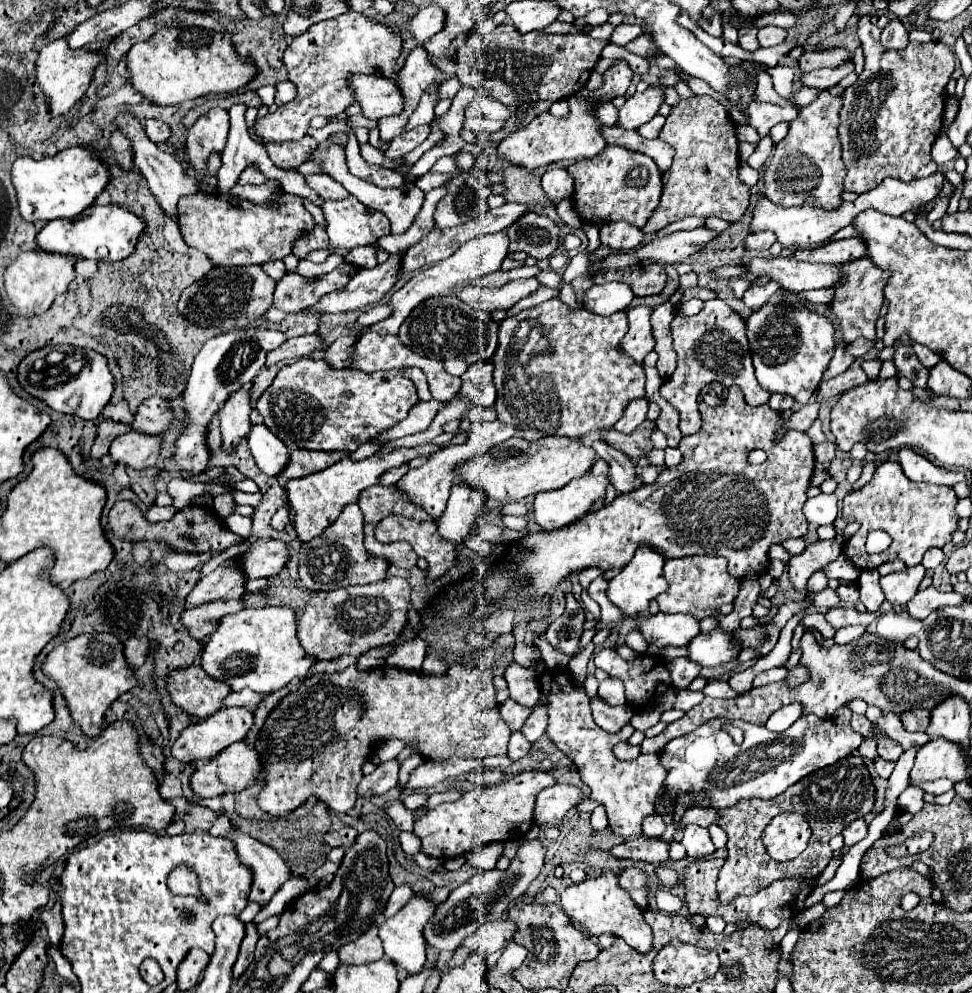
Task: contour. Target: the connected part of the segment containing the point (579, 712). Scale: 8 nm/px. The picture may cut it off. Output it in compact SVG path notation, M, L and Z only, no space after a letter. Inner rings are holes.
M546 668L542 674L540 674L540 694L542 698L538 700L536 706L544 706L548 710L548 726L546 726L546 736L550 738L550 742L554 742L554 746L558 750L562 750L572 762L574 766L578 768L580 772L580 778L586 786L590 786L592 790L592 800L598 800L604 808L606 808L606 814L608 814L608 820L610 820L610 828L614 830L614 834L622 836L622 838L636 838L642 834L642 820L652 814L654 810L654 802L656 802L656 796L658 792L662 790L662 784L664 784L664 778L666 778L666 770L664 766L660 764L660 756L658 754L640 754L636 760L630 760L630 762L620 762L612 748L614 744L626 740L634 730L632 726L628 724L626 728L622 728L618 734L608 734L604 732L602 728L598 728L594 724L594 718L592 718L592 712L590 712L590 700L586 696L586 690L584 686L576 686L570 678L570 674L566 672L566 668Z

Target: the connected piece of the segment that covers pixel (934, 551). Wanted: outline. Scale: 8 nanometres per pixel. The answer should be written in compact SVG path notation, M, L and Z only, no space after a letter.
M930 548L926 554L924 554L924 560L922 560L922 566L924 568L936 568L940 566L944 560L944 552L940 548Z

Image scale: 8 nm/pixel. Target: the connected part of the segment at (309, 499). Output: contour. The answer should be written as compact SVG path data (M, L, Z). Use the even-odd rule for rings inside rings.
M420 444L414 448L396 448L390 454L382 454L382 456L376 454L368 460L342 458L342 462L336 462L334 466L330 466L318 474L290 480L288 482L288 502L294 508L294 528L296 528L298 536L304 542L316 538L318 534L322 534L322 530L326 530L326 526L330 526L342 514L346 504L358 502L362 490L377 484L382 472L408 464L410 460L414 460L418 456L432 456L436 450L438 450L438 446L434 446L434 444Z

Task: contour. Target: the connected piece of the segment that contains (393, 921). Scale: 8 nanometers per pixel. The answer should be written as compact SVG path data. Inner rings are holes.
M412 896L410 904L404 906L398 914L394 914L392 918L386 918L380 926L380 940L382 940L382 946L384 946L384 956L394 962L394 966L406 970L408 974L418 974L422 968L424 968L424 962L426 962L426 940L422 936L422 930L426 926L426 922L432 918L436 910L436 904L434 902L428 902L420 896Z

